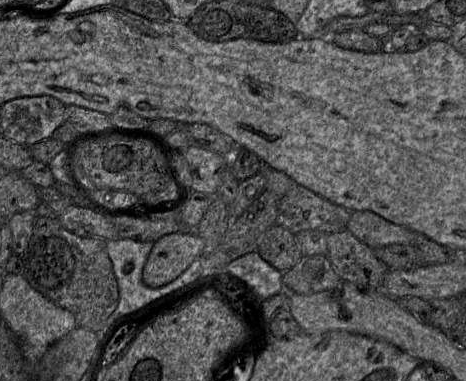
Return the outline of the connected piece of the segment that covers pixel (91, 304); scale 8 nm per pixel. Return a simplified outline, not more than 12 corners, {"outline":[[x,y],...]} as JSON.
{"outline":[[37,216],[23,276],[105,329],[119,302],[109,240]]}

